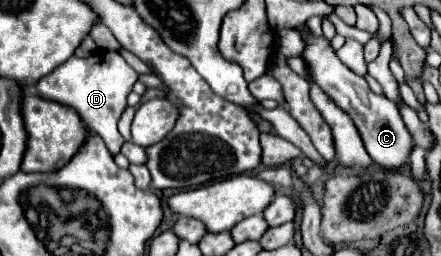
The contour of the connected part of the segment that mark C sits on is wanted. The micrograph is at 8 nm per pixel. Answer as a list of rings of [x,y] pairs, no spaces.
[[[298,28],[304,40],[304,50],[302,50],[302,60],[308,68],[308,76],[310,82],[318,84],[322,88],[322,92],[326,92],[334,104],[338,108],[342,108],[352,122],[356,124],[362,142],[370,154],[370,158],[380,164],[382,168],[400,168],[406,164],[410,150],[412,150],[412,134],[408,132],[408,128],[402,124],[402,116],[398,116],[398,108],[394,102],[390,102],[386,96],[378,96],[374,94],[366,80],[358,74],[354,74],[348,66],[344,66],[340,62],[340,58],[336,56],[334,48],[330,46],[330,40],[326,40],[324,36],[316,36],[312,32],[306,32],[302,28]]]

